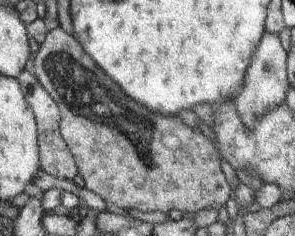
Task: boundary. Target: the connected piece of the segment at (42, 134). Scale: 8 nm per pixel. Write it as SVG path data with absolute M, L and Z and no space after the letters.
M21 71L16 78L22 93L25 95L25 100L28 102L31 112L34 114L34 119L37 125L37 144L40 156L40 169L45 170L47 174L59 178L69 178L73 180L78 174L78 168L75 164L73 155L63 140L60 133L60 115L61 110L57 103L47 94L47 91L39 84L32 72Z

